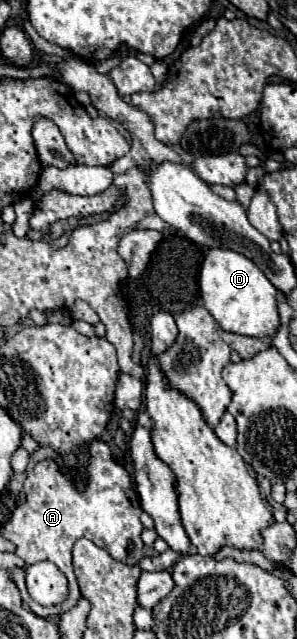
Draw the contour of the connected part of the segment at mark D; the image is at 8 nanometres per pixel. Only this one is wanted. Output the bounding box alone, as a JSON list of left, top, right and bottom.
[200,248,280,338]

